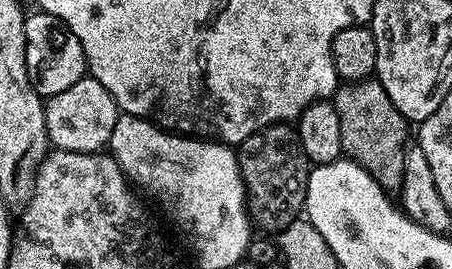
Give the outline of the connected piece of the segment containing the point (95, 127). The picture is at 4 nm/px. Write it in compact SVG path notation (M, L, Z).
M89 76L76 80L72 88L64 88L64 92L56 92L56 96L45 99L44 105L46 135L50 137L53 149L97 154L109 147L112 128L116 128L120 111L116 100L112 100L108 88L104 88L100 80Z

